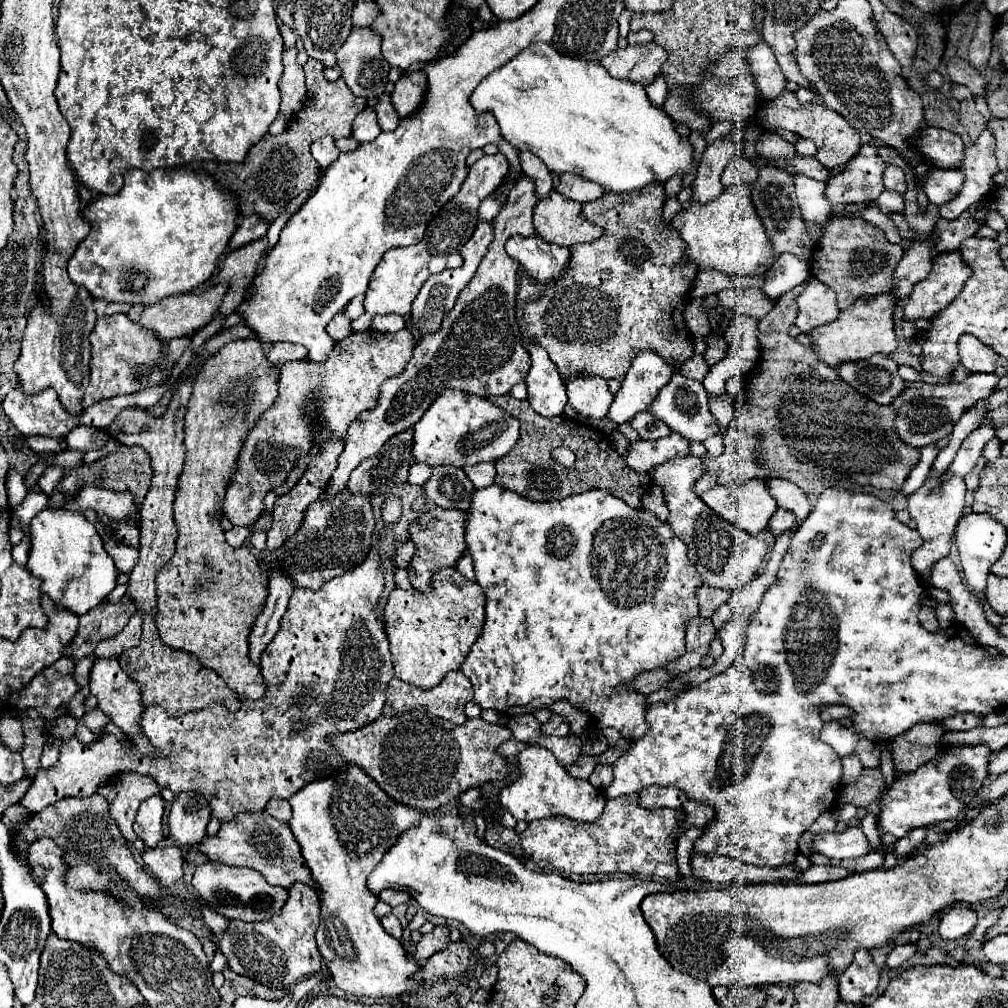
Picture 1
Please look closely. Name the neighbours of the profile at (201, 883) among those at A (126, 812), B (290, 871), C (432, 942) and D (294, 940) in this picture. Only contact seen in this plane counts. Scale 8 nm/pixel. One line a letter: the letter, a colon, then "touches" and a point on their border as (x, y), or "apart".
A: apart
B: touches (250, 868)
C: apart
D: touches (264, 919)

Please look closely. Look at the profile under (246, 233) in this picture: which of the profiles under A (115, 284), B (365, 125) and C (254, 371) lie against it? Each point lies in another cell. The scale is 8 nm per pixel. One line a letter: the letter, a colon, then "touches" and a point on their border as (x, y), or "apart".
A: touches (233, 234)
B: apart
C: apart

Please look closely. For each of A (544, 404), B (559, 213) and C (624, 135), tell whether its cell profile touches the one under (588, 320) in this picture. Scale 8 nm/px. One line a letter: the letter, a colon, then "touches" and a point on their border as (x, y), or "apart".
A: touches (550, 360)
B: touches (591, 223)
C: touches (634, 190)

